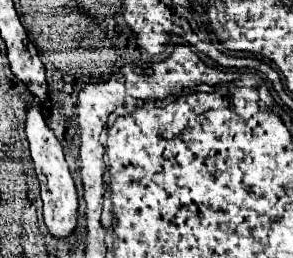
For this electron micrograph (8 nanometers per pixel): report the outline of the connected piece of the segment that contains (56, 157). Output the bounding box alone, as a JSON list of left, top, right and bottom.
[25,103,79,239]

